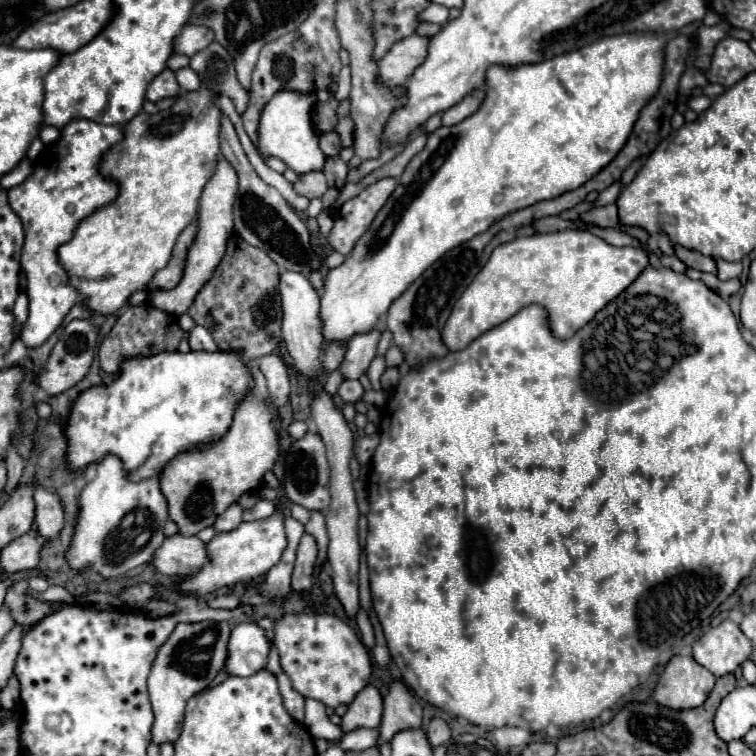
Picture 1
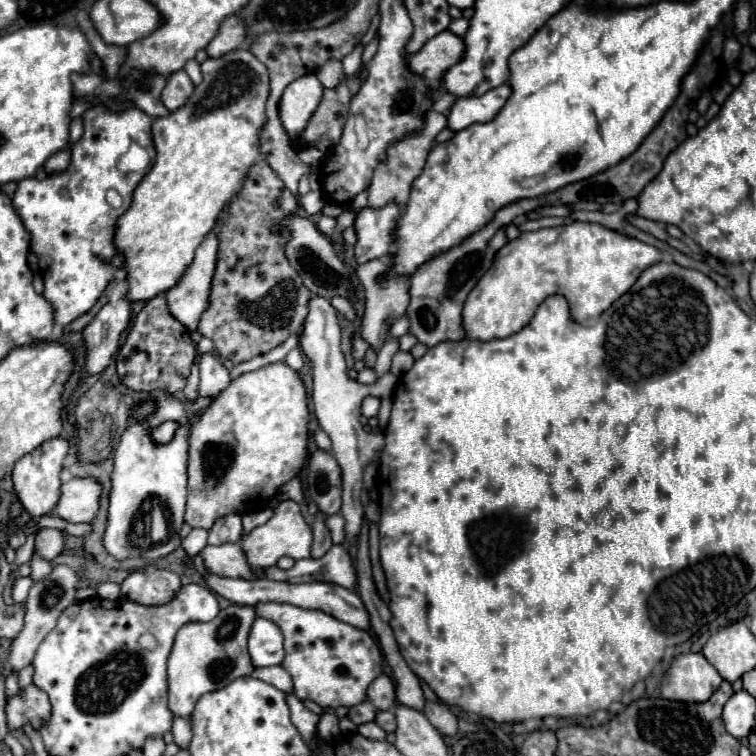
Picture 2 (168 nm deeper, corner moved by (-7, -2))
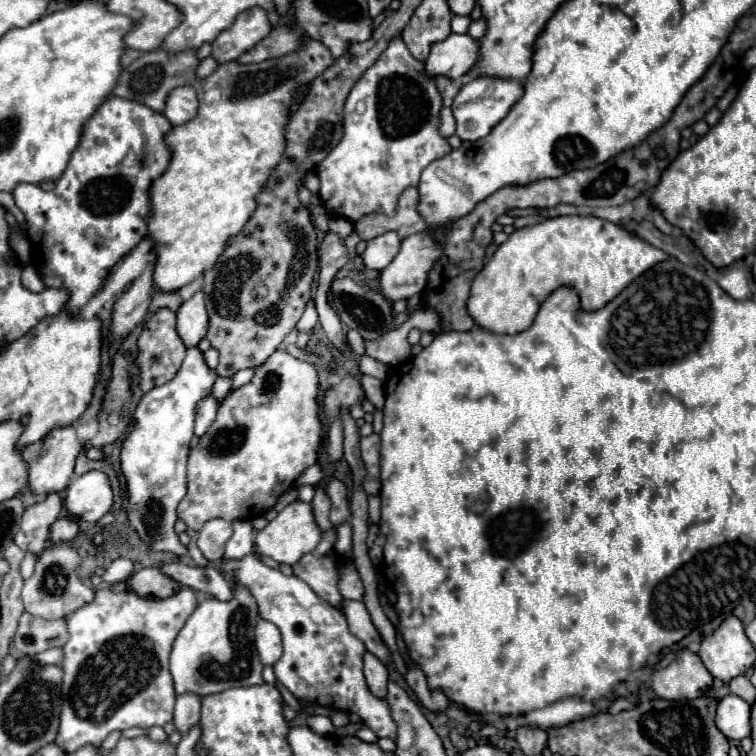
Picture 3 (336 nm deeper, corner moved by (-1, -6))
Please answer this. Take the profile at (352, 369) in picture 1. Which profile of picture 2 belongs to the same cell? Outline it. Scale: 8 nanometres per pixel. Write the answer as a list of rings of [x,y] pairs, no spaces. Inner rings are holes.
[[[381,257],[381,259],[373,259],[373,261],[367,261],[365,265],[359,265],[355,269],[355,275],[359,277],[363,289],[365,289],[365,313],[361,317],[361,325],[359,325],[359,333],[361,337],[369,343],[369,347],[379,353],[379,349],[383,347],[383,343],[387,341],[387,335],[389,335],[389,329],[391,325],[401,317],[405,315],[405,309],[409,305],[409,277],[389,277],[385,281],[377,281],[377,277],[381,273],[385,273],[389,267],[389,257]]]

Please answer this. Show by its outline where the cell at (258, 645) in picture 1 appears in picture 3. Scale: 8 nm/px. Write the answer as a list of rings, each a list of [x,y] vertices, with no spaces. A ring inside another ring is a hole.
[[[259,621],[255,627],[255,645],[261,657],[263,665],[275,665],[279,657],[283,655],[281,647],[281,633],[277,625],[271,625],[271,621]]]

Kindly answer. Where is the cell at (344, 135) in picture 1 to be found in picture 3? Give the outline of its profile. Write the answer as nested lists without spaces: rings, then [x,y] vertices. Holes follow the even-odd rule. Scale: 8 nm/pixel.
[[[397,37],[389,43],[389,47],[381,53],[375,65],[371,65],[363,77],[351,89],[345,103],[343,117],[343,137],[339,145],[321,161],[317,167],[317,175],[321,179],[319,199],[327,213],[339,215],[347,221],[359,221],[365,215],[383,213],[387,217],[395,215],[395,207],[399,195],[407,187],[417,187],[421,171],[447,153],[451,153],[451,145],[445,137],[439,135],[439,113],[443,109],[441,93],[435,85],[435,79],[425,71],[425,63],[411,57],[403,39]]]

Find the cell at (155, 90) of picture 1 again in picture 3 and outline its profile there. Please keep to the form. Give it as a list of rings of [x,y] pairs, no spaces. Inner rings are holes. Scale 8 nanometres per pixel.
[[[193,87],[173,89],[167,97],[167,107],[165,107],[163,113],[173,123],[173,127],[185,125],[187,121],[191,121],[197,113],[197,93],[195,93],[195,89]]]

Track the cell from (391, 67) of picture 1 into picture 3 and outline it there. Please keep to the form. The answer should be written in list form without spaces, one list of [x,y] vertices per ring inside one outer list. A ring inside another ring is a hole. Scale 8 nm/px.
[[[451,33],[445,41],[431,47],[431,55],[425,61],[429,75],[445,75],[449,79],[459,79],[475,67],[479,61],[479,41],[471,35]]]

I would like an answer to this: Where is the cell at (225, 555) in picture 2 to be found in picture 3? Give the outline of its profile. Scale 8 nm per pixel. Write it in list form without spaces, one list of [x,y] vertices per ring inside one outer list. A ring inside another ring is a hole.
[[[247,555],[241,561],[223,561],[223,571],[227,579],[237,579],[237,583],[249,587],[257,599],[261,619],[267,619],[279,627],[283,635],[283,657],[275,663],[275,675],[299,701],[311,703],[311,705],[323,705],[323,707],[339,709],[347,713],[357,713],[377,737],[389,737],[389,739],[397,737],[397,725],[391,717],[387,699],[379,699],[367,689],[367,683],[363,677],[365,645],[349,631],[347,619],[341,613],[341,609],[331,607],[327,601],[315,595],[313,589],[299,577],[283,575],[279,569],[271,569],[263,565],[255,555]]]

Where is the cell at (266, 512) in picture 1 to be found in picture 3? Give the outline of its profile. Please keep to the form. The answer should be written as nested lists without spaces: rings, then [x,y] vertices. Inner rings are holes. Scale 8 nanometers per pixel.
[[[247,519],[233,521],[233,535],[225,545],[225,557],[239,559],[245,557],[247,553],[253,553],[253,525]]]

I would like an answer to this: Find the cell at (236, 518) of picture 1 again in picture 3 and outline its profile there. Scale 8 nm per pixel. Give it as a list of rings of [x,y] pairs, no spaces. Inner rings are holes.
[[[223,519],[207,521],[197,537],[197,547],[201,549],[203,557],[211,563],[223,559],[223,549],[231,533],[233,533],[233,525],[229,521],[223,521]]]

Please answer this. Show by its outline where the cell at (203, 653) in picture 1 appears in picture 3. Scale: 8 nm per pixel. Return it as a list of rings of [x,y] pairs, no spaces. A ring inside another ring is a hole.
[[[231,585],[231,591],[231,601],[211,597],[199,603],[177,635],[169,661],[177,693],[193,691],[199,695],[211,695],[231,687],[265,683],[261,675],[263,663],[255,653],[255,625],[259,621],[257,601],[251,597],[251,593],[247,593],[247,589],[239,589],[239,585]]]

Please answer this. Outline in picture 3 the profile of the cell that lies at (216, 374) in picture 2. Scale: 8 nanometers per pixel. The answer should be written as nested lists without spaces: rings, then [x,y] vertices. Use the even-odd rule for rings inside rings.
[[[209,395],[199,403],[199,411],[197,411],[197,419],[195,419],[197,437],[203,437],[203,433],[207,433],[207,429],[215,421],[215,413],[217,413],[217,401]]]

